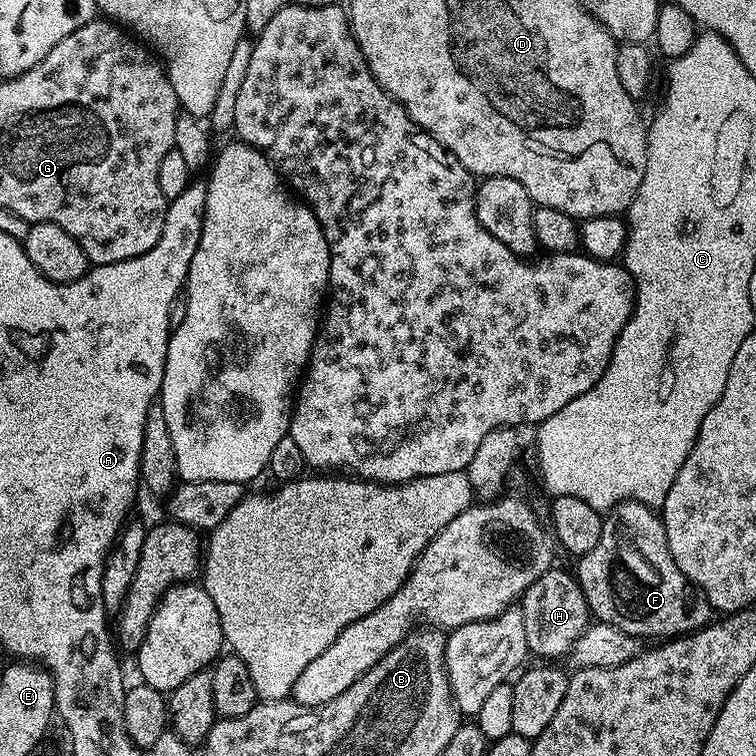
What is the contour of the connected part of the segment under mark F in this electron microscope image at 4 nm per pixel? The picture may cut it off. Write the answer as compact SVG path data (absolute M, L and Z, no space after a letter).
M623 500L621 504L608 509L604 516L602 538L598 538L594 550L579 557L575 564L574 575L588 603L589 613L599 623L618 626L618 630L626 630L626 634L634 634L645 641L687 636L689 632L705 627L713 619L714 610L706 594L702 594L702 590L695 588L686 574L678 570L670 554L663 519L637 500Z

